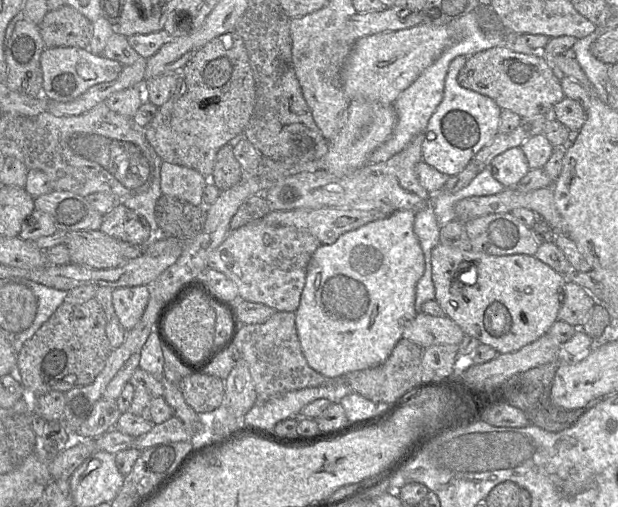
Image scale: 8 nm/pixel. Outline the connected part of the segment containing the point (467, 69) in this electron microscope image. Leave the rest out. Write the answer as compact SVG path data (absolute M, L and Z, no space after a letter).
M505 45L470 56L459 72L458 83L463 88L488 96L501 110L510 110L522 118L552 115L553 107L565 97L560 80L544 56L515 52Z

